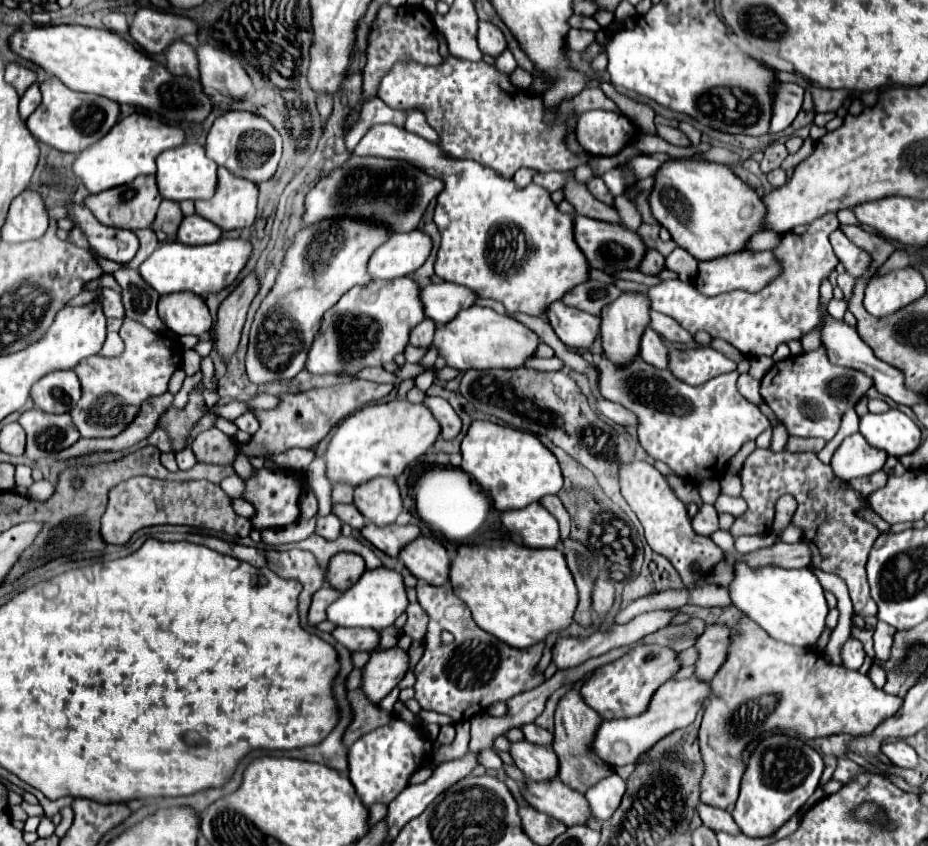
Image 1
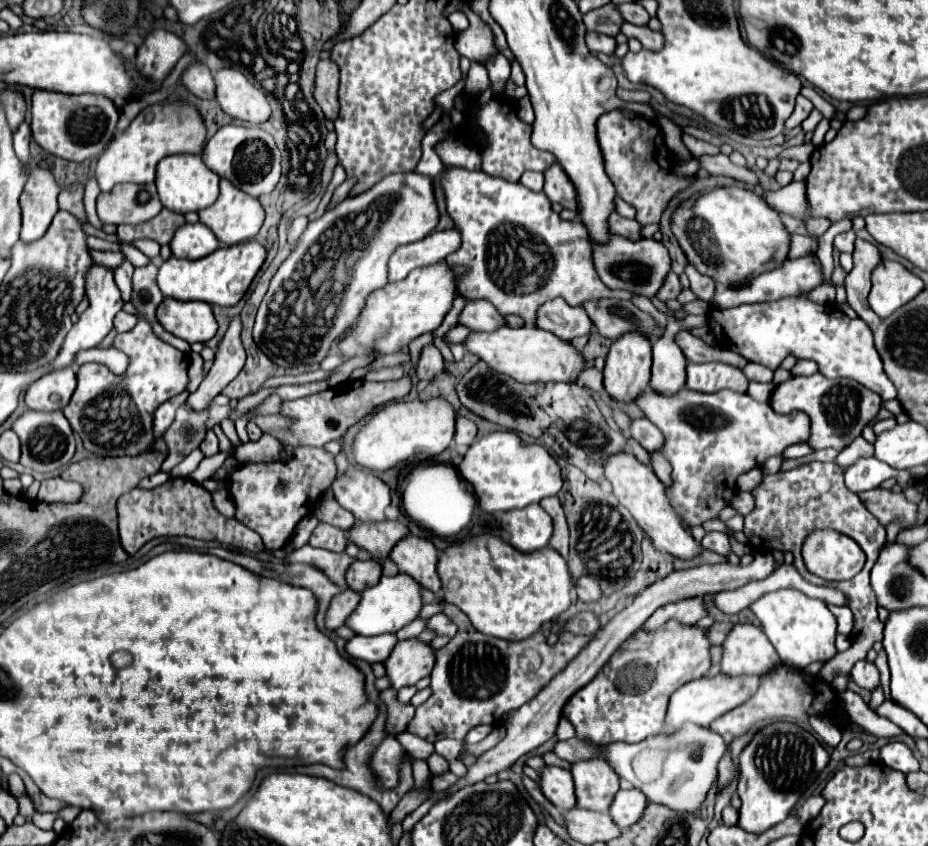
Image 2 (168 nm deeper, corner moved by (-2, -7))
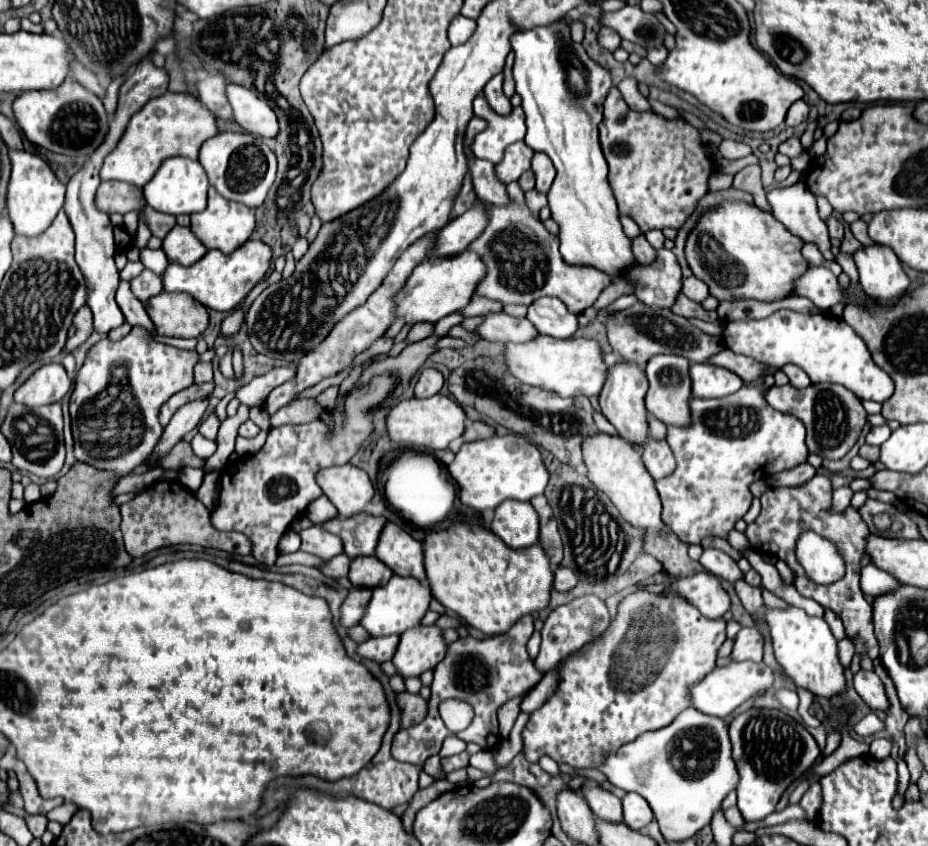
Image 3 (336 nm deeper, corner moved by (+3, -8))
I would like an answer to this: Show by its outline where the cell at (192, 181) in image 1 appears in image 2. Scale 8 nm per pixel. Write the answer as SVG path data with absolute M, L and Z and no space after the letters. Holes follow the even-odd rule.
M174 154L158 162L156 186L158 186L160 202L172 212L186 214L186 212L198 212L206 206L212 206L218 198L218 182L220 178L204 164L200 154Z

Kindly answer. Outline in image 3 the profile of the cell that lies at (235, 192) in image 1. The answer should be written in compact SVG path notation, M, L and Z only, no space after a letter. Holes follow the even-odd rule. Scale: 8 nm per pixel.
M209 187L207 209L201 211L201 213L193 213L191 215L191 227L189 229L195 233L195 237L199 241L205 243L205 247L219 249L223 253L231 253L231 251L241 247L249 239L251 231L255 229L255 215L253 215L253 211L247 205L235 203L235 201L227 201L215 191L215 187Z

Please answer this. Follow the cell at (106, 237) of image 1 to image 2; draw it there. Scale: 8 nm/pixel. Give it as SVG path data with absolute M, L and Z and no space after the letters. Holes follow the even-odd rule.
M128 258L118 268L114 268L114 280L116 280L116 286L122 292L122 300L130 300L130 292L132 292L132 284L130 284L132 272L134 272L134 266L132 266L132 262Z

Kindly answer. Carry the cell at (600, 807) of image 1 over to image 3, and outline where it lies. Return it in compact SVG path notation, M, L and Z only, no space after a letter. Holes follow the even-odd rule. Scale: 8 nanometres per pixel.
M627 793L623 797L623 821L625 821L625 825L629 825L633 829L641 829L653 821L651 807L647 807L647 803L641 795Z

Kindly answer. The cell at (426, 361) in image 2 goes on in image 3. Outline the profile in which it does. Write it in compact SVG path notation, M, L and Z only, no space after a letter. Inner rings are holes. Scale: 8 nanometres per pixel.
M423 369L417 385L415 385L415 397L425 399L439 393L443 387L443 375L437 369Z

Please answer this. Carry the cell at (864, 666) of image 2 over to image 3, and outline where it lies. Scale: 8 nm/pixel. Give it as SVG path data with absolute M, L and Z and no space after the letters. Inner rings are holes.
M859 671L855 675L853 683L855 683L859 697L869 705L869 709L873 709L873 711L887 711L889 709L889 699L885 695L885 687L873 671Z

